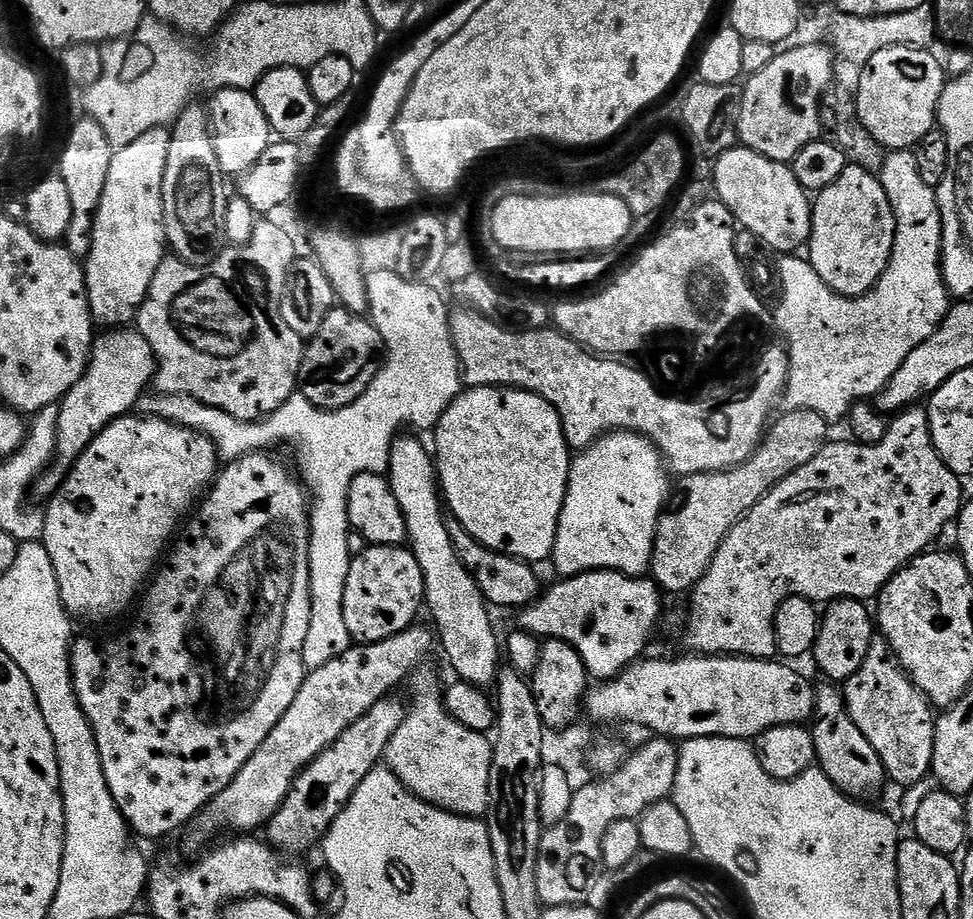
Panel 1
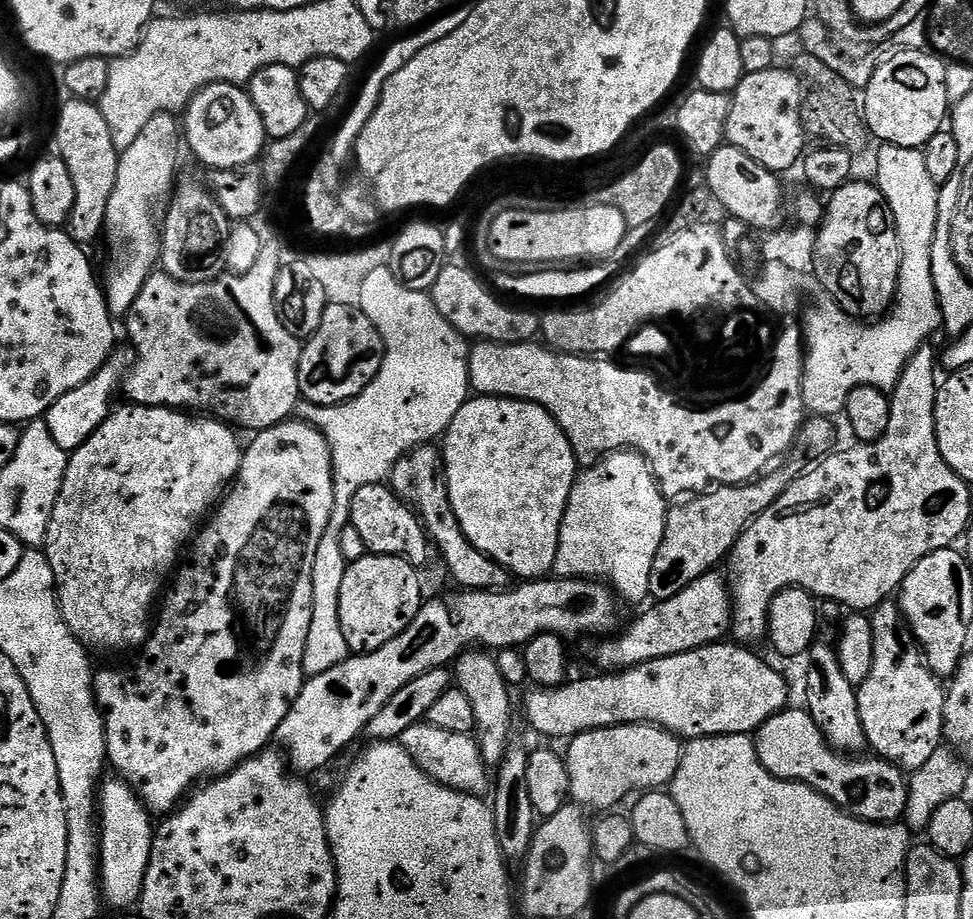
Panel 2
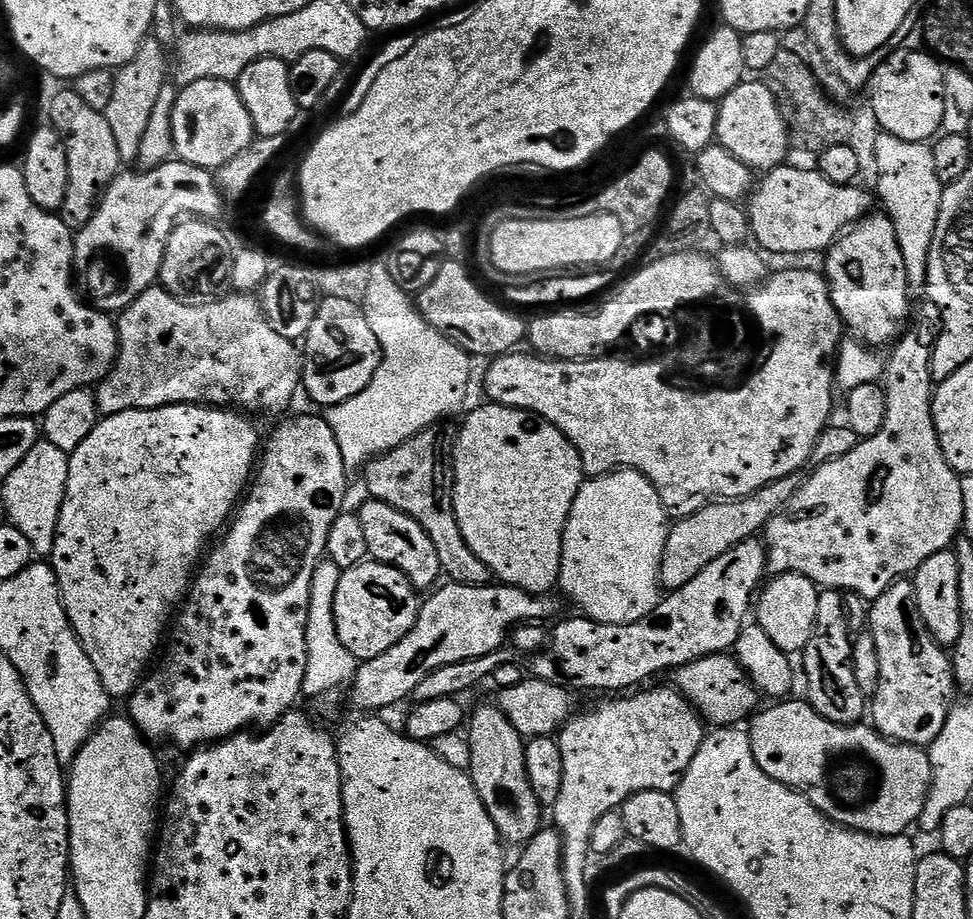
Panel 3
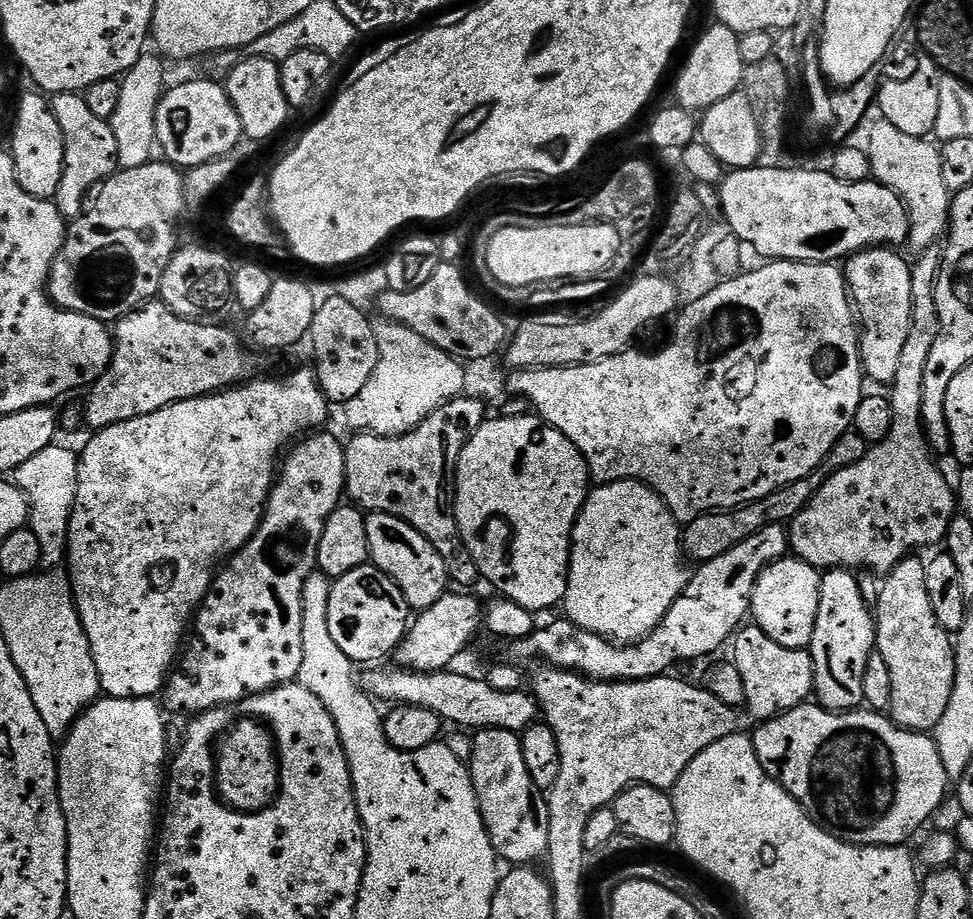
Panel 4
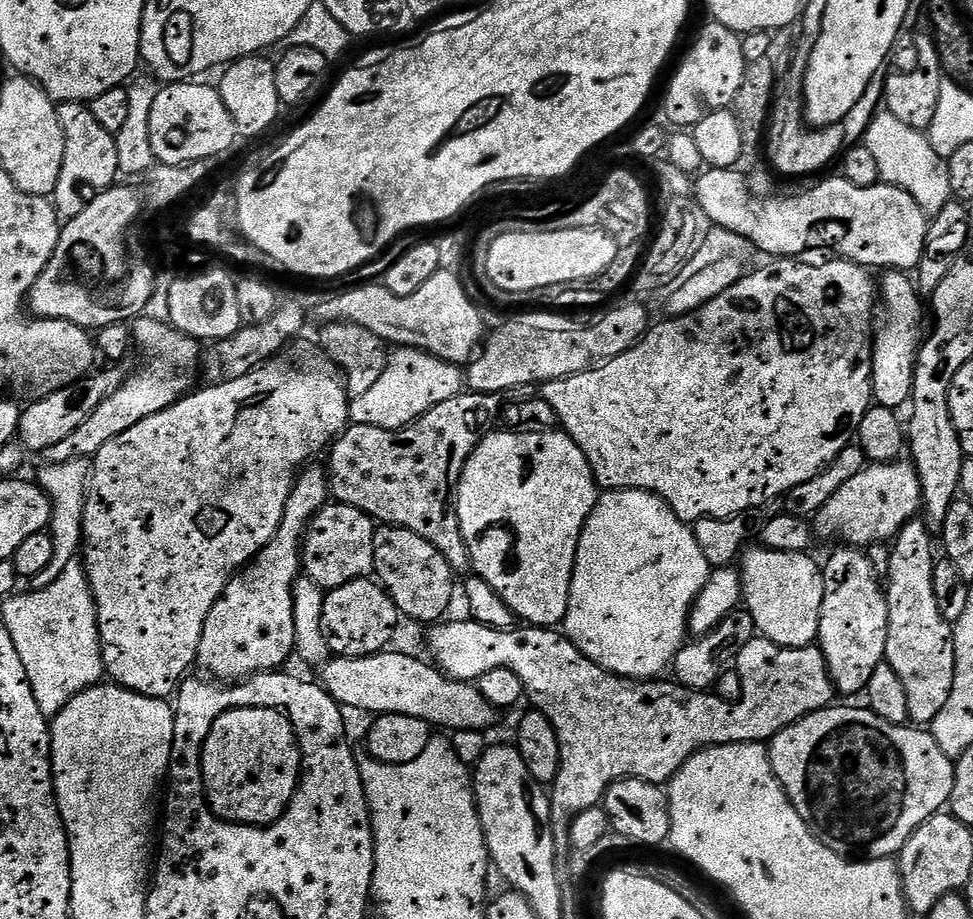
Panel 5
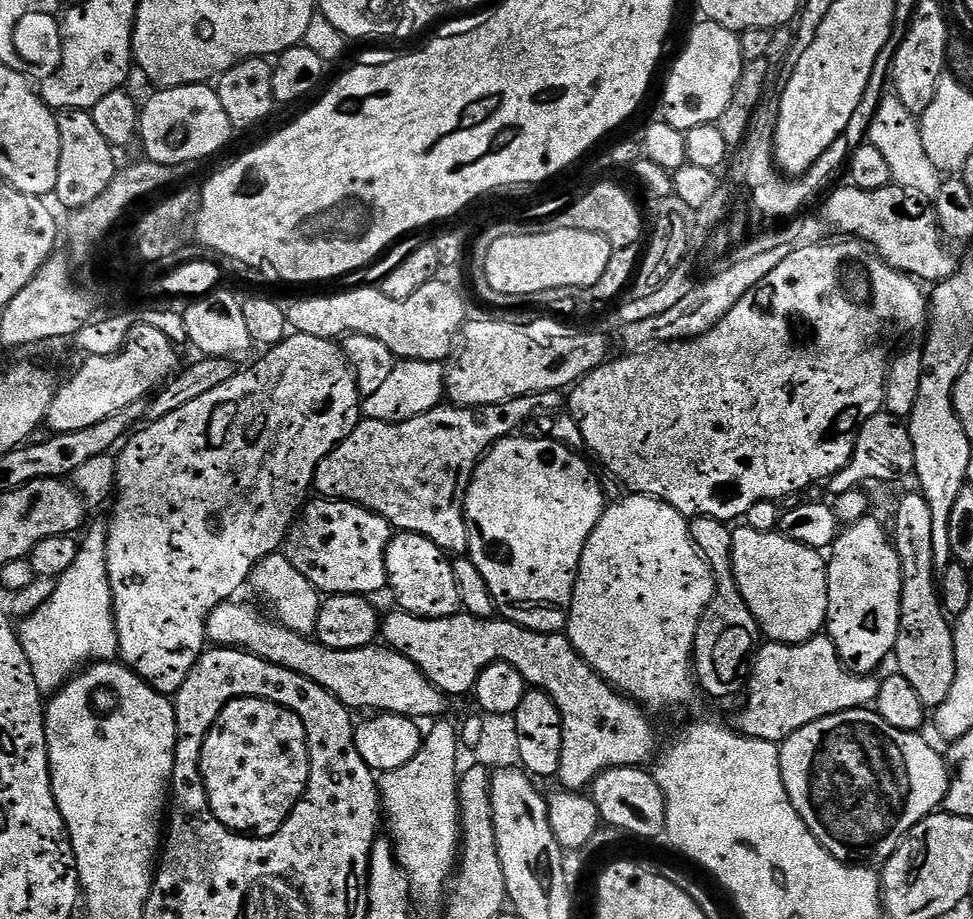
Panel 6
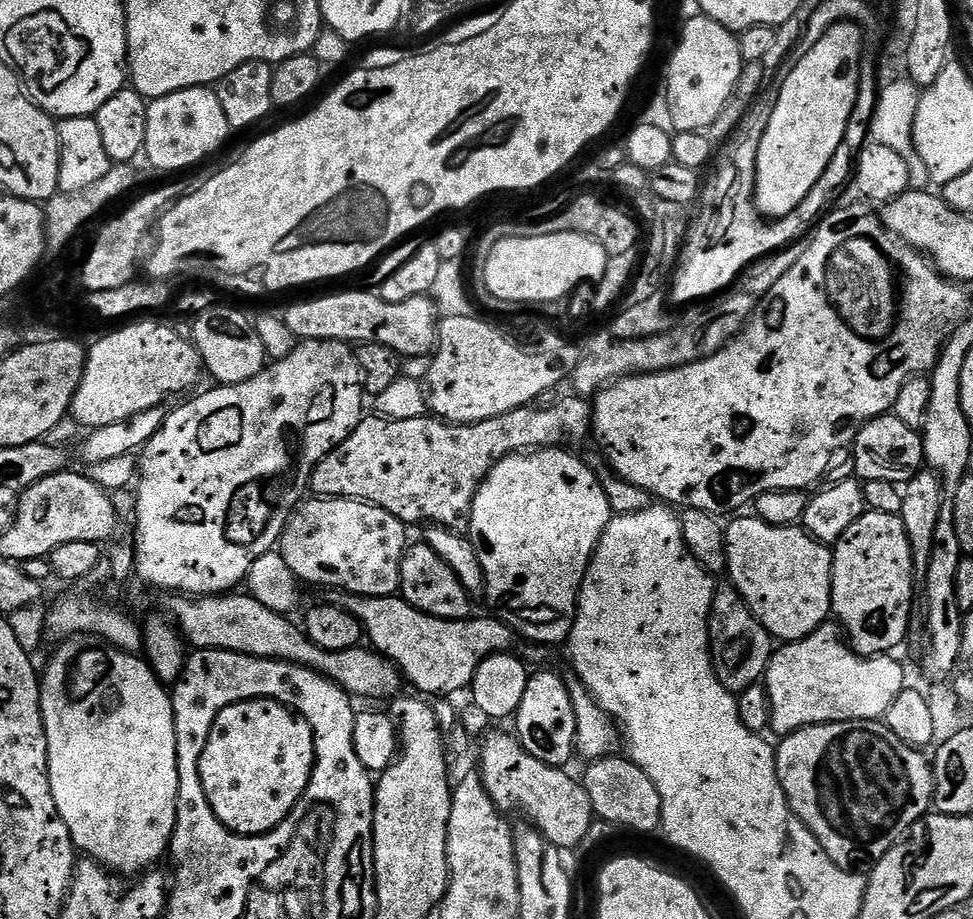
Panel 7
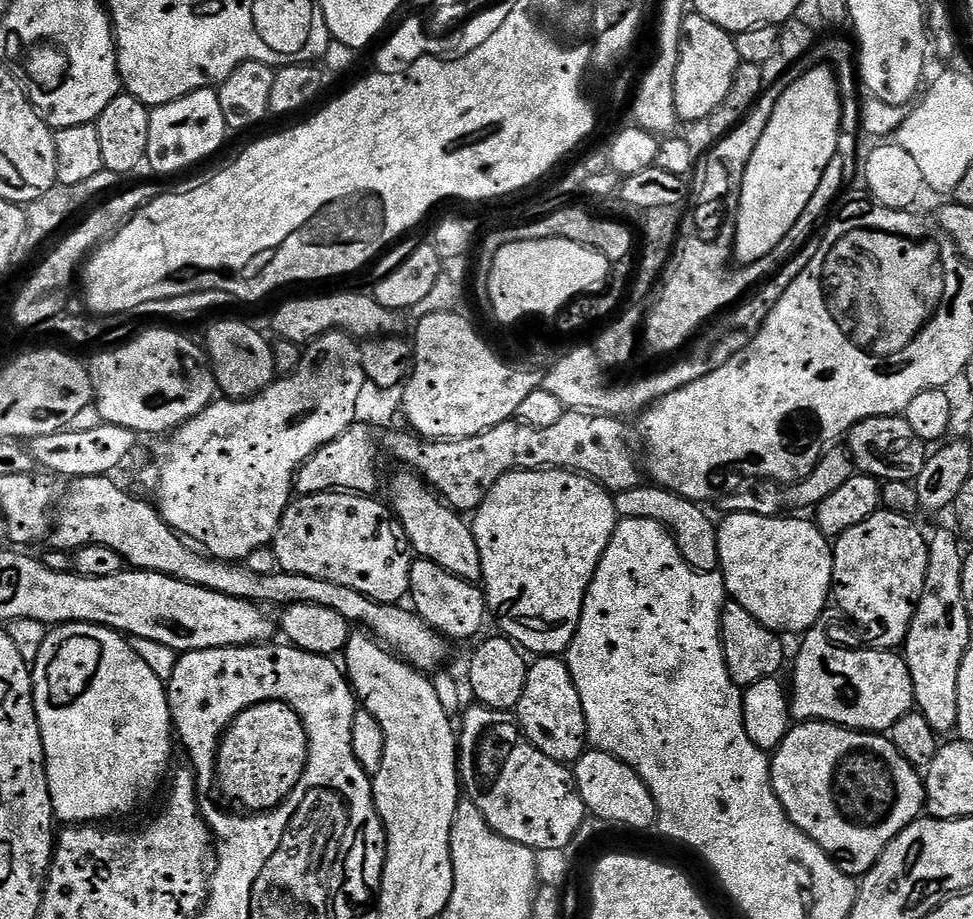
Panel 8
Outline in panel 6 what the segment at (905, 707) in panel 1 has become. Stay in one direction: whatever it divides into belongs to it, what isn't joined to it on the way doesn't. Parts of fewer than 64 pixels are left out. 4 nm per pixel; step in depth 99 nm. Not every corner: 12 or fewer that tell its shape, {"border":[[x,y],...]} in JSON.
{"border":[[918,490],[890,535],[902,562],[894,661],[925,709],[956,681],[933,518]]}

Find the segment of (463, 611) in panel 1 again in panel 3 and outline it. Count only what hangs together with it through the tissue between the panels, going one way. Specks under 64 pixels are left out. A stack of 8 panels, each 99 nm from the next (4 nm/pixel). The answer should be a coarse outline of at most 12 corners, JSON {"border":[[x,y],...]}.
{"border":[[500,707],[466,724],[478,798],[501,841],[527,844],[542,805],[525,737]]}

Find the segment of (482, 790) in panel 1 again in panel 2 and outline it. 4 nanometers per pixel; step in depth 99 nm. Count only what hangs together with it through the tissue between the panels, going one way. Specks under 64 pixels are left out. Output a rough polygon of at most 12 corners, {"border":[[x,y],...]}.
{"border":[[421,722],[399,743],[430,778],[483,793],[490,768],[471,735]]}

